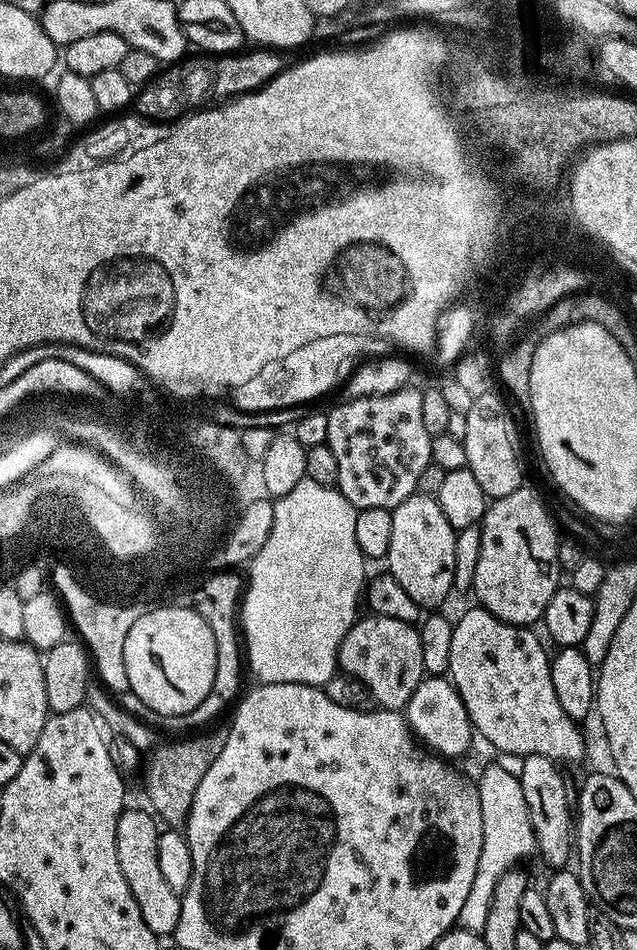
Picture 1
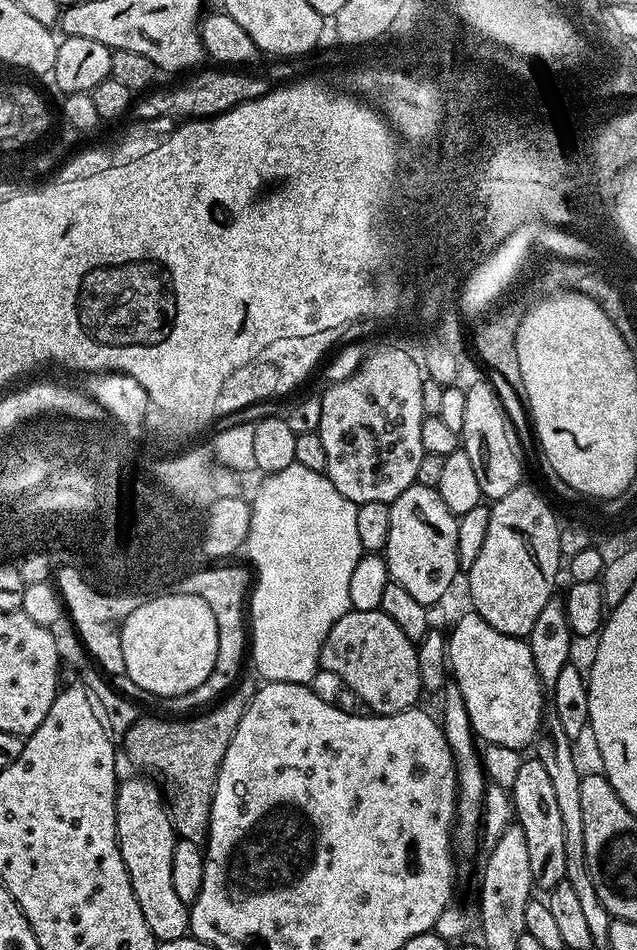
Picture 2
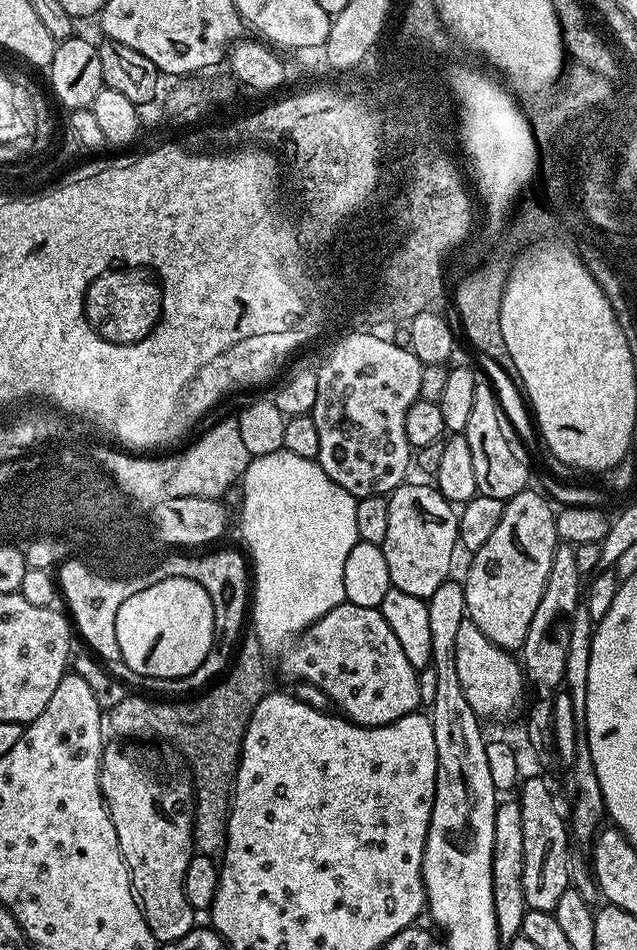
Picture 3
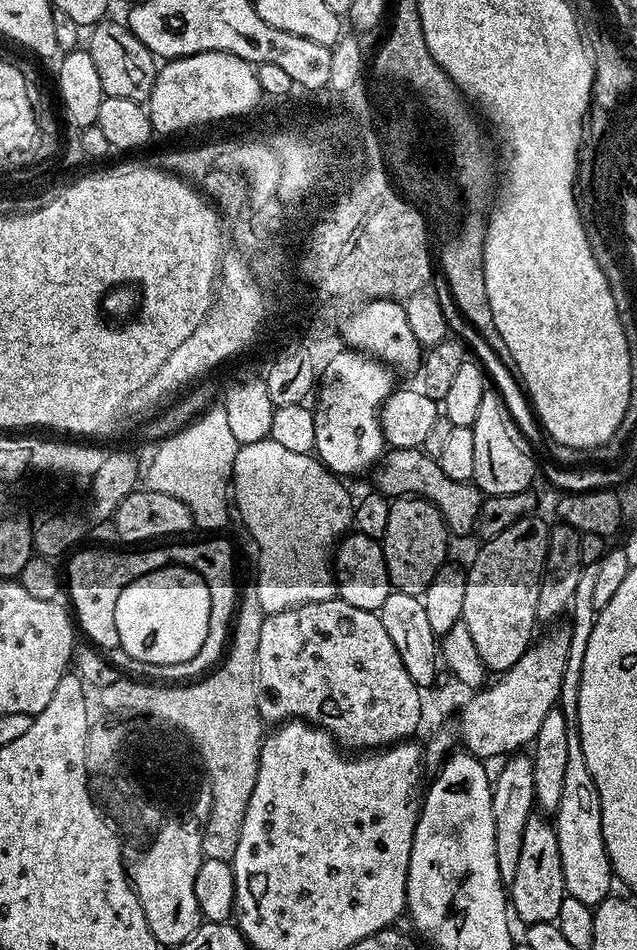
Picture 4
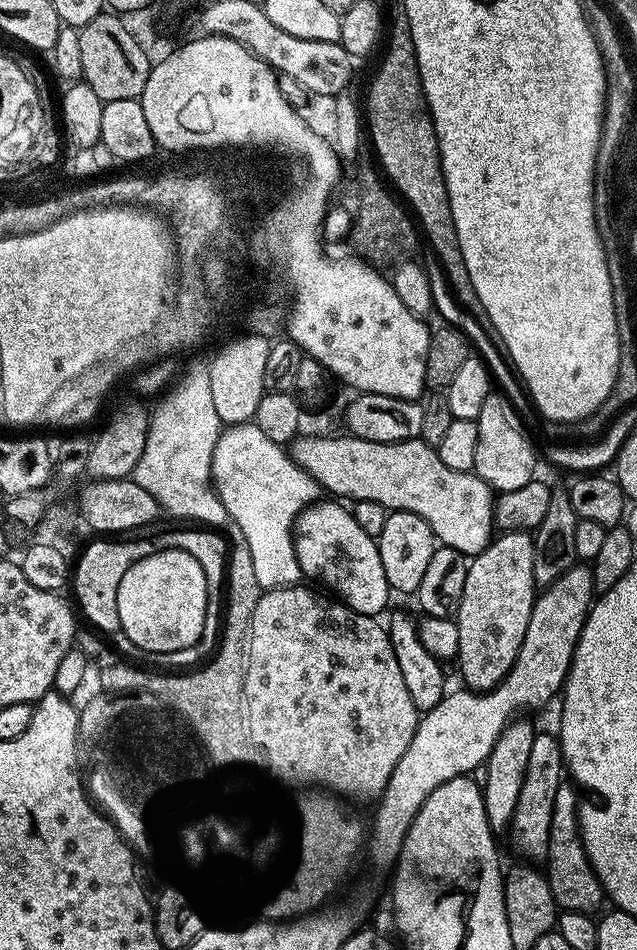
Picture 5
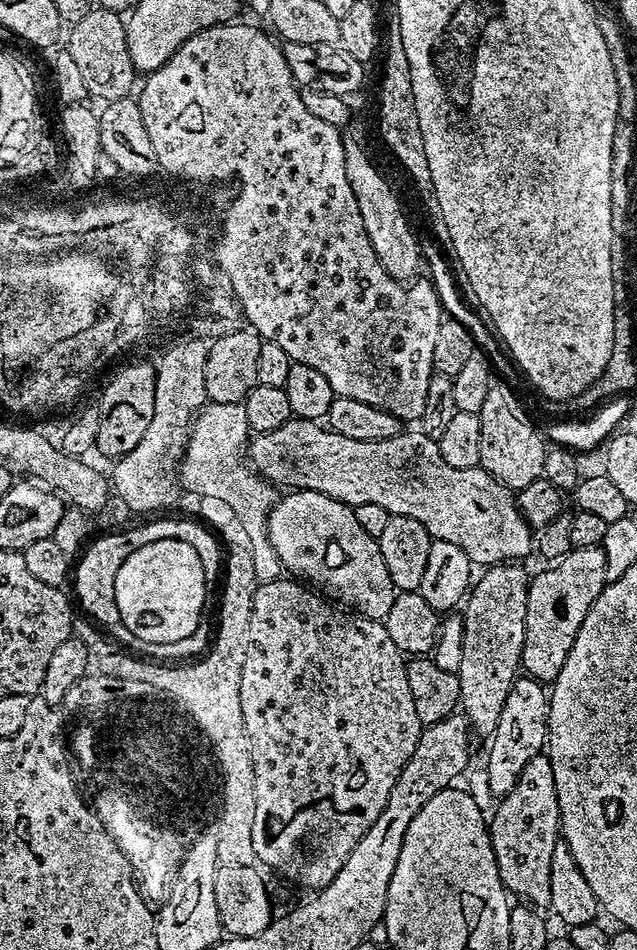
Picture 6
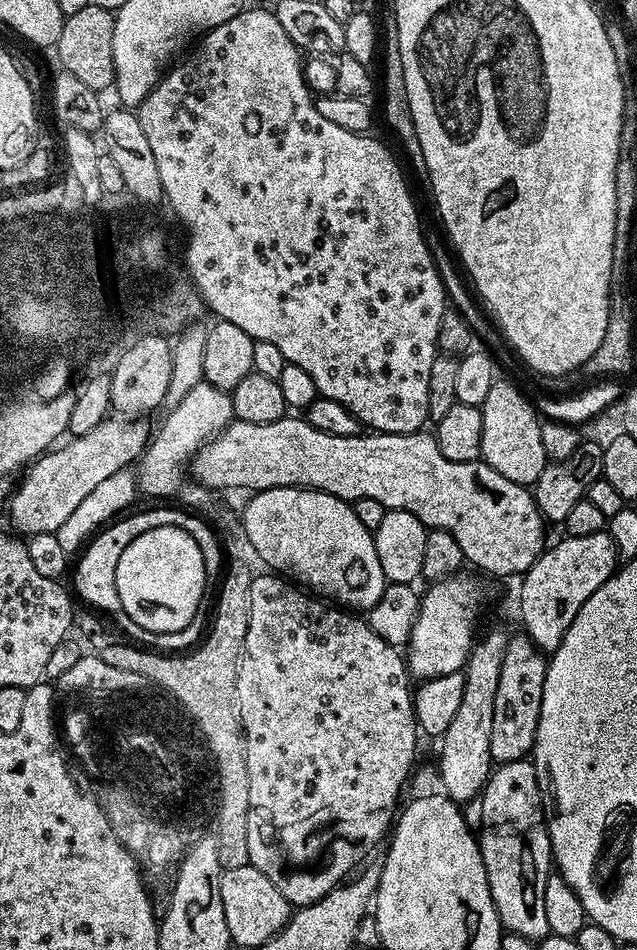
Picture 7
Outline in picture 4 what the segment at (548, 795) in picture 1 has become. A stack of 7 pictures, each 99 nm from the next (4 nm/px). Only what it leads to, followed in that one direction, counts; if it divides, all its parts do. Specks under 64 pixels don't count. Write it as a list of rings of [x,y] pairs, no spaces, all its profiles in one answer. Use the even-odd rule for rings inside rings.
[[[533,812],[527,819],[522,840],[521,856],[518,857],[518,870],[510,885],[510,908],[524,926],[529,924],[550,924],[558,918],[565,897],[562,874],[562,859],[558,852],[553,823],[543,815]]]

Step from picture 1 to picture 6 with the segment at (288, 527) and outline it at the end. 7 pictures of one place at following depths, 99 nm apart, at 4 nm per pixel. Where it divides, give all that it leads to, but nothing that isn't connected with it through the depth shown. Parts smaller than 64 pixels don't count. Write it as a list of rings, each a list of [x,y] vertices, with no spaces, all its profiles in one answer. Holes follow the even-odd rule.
[[[205,403],[200,409],[188,434],[188,445],[178,469],[178,484],[181,489],[217,500],[236,515],[239,531],[248,540],[250,554],[254,554],[254,574],[257,581],[281,579],[282,569],[278,554],[268,541],[268,515],[272,513],[278,492],[246,459],[250,429],[246,422],[243,403]]]

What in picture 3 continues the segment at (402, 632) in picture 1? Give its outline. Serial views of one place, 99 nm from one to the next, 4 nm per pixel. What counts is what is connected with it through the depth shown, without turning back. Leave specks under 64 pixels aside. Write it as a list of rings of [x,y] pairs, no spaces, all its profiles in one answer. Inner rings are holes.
[[[347,602],[334,606],[334,610],[322,614],[318,622],[314,622],[292,641],[282,659],[284,672],[290,679],[305,680],[306,683],[321,688],[338,707],[344,708],[340,710],[347,719],[367,728],[386,726],[421,707],[418,670],[410,666],[402,645],[398,638],[394,638],[394,630],[386,626],[386,618],[382,618],[379,608],[367,608]]]

